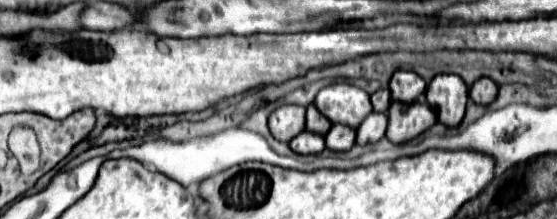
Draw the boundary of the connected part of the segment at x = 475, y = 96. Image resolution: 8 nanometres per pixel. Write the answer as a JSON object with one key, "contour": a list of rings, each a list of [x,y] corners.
{"contour":[[[478,79],[470,87],[470,99],[478,105],[490,105],[496,99],[496,93],[498,93],[498,85],[490,79]]]}

